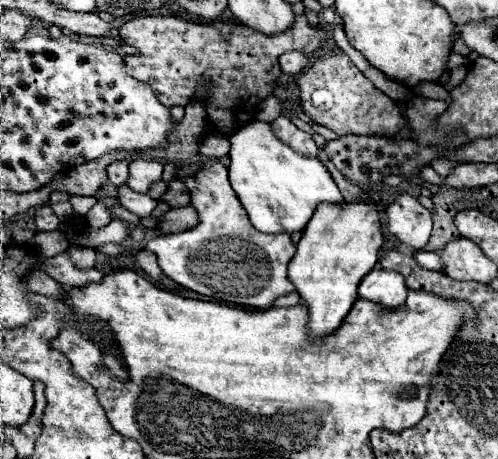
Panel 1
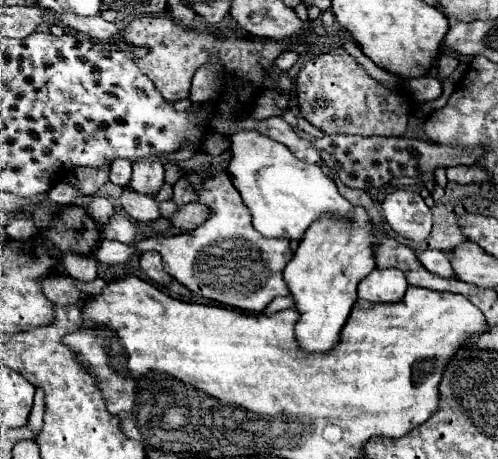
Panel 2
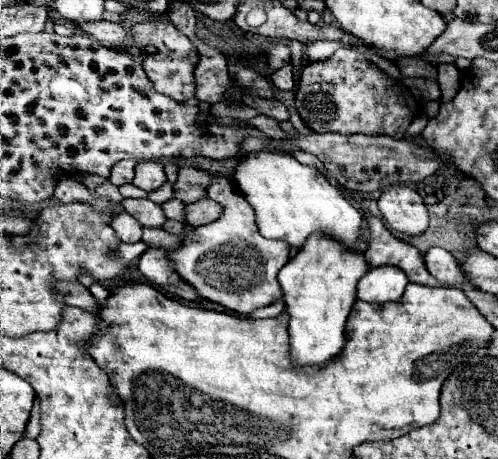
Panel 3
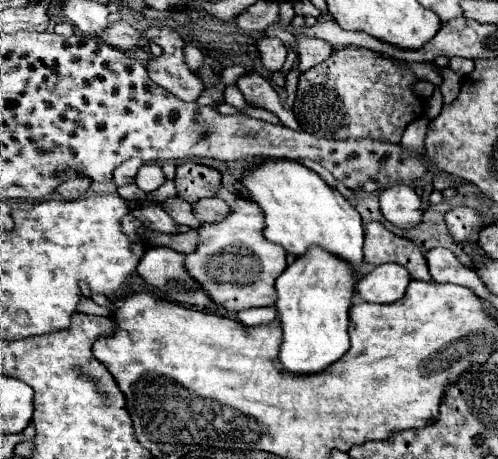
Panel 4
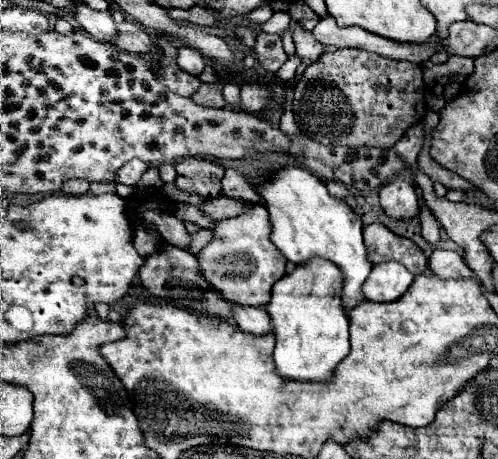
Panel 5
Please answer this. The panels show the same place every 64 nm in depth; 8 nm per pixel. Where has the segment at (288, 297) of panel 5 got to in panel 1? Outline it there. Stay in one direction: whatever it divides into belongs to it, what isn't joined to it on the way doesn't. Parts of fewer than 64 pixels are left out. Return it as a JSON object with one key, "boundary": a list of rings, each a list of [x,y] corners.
{"boundary":[[[358,200],[356,204],[320,204],[316,208],[288,264],[288,278],[296,286],[302,304],[308,308],[308,340],[322,342],[340,328],[358,298],[356,290],[360,280],[378,262],[382,242],[380,216],[374,204]]]}

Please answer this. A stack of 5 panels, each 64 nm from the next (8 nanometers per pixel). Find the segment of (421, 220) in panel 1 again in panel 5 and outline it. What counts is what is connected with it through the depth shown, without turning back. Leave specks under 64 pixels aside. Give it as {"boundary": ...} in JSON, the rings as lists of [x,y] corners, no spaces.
{"boundary":[[[394,178],[380,188],[380,206],[392,218],[412,218],[418,212],[414,186],[404,178]]]}

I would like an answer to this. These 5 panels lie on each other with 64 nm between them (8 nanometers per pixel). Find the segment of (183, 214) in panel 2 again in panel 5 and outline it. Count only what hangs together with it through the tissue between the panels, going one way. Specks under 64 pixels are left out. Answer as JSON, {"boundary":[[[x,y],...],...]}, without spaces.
{"boundary":[[[228,196],[206,200],[200,206],[200,210],[204,214],[208,214],[210,218],[214,218],[214,220],[224,220],[224,218],[240,216],[246,208],[250,208],[250,204],[246,200],[236,200],[236,198],[228,198]]]}

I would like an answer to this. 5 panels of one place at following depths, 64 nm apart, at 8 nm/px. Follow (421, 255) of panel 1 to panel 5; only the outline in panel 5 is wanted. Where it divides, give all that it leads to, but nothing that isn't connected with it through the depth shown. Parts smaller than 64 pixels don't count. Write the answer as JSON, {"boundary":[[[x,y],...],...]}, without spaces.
{"boundary":[[[434,250],[428,264],[434,270],[434,274],[438,274],[442,278],[468,278],[468,276],[474,276],[474,272],[466,266],[464,258],[454,250]]]}

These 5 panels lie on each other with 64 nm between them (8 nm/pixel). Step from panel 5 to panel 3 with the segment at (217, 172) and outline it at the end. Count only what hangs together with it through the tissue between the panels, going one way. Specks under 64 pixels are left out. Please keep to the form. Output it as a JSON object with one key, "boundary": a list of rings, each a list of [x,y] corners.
{"boundary":[[[182,166],[178,172],[178,180],[174,184],[174,198],[184,200],[184,204],[198,202],[206,198],[206,188],[212,184],[212,180],[214,176],[204,170]]]}

